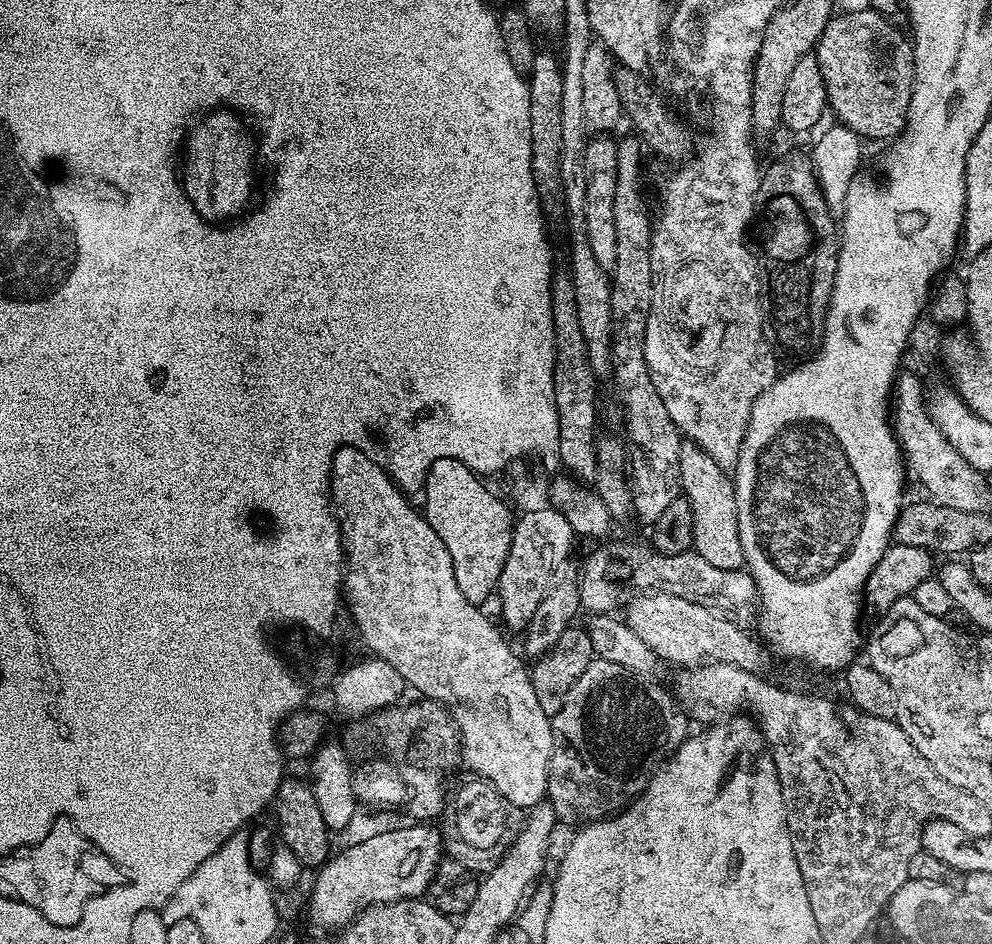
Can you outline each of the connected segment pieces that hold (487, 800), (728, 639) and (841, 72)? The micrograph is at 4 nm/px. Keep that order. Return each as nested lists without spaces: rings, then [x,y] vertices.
[[[471,779],[462,781],[453,792],[451,789],[438,827],[443,851],[447,855],[449,852],[462,867],[469,868],[475,874],[483,874],[497,863],[501,845],[510,842],[520,831],[522,812],[502,794],[498,794],[498,790],[489,780]]]
[[[644,590],[628,604],[626,622],[646,646],[661,661],[696,666],[701,662],[737,664],[746,672],[759,673],[760,664],[768,660],[765,645],[755,635],[743,632],[737,621],[721,615],[714,609],[688,602],[685,598],[657,590]]]
[[[870,7],[866,10],[858,10],[857,12],[846,12],[843,14],[833,15],[832,19],[828,21],[826,30],[822,30],[820,41],[816,44],[814,55],[818,66],[822,70],[822,82],[826,86],[826,94],[828,95],[828,108],[836,115],[835,119],[843,124],[845,128],[849,128],[851,132],[856,133],[861,138],[869,136],[872,140],[884,140],[889,138],[896,138],[903,133],[904,123],[908,117],[908,107],[910,106],[910,94],[914,90],[914,50],[912,49],[911,39],[896,24],[891,24],[889,17],[883,12],[876,11],[875,8]]]

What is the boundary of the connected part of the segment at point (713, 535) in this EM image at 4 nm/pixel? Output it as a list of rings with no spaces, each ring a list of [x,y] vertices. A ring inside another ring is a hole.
[[[684,442],[680,445],[680,486],[682,496],[688,500],[692,511],[693,534],[691,547],[706,558],[706,562],[724,569],[739,569],[744,564],[742,542],[738,538],[738,504],[734,502],[734,486],[732,476],[715,460],[706,454],[704,448],[699,448],[694,442]]]

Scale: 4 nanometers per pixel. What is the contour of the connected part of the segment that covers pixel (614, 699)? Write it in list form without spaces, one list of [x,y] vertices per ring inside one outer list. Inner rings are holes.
[[[593,658],[586,670],[582,670],[574,686],[570,686],[562,702],[562,710],[558,710],[551,721],[552,753],[548,763],[546,800],[556,811],[557,821],[564,823],[565,820],[568,824],[575,820],[591,822],[607,817],[625,802],[639,796],[646,777],[661,763],[665,753],[686,738],[684,716],[662,685],[655,684],[652,678],[645,678],[599,658]]]

